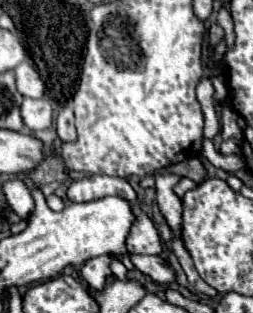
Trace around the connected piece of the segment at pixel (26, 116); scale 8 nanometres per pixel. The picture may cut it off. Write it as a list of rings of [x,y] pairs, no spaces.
[[[24,98],[22,102],[22,120],[30,130],[44,130],[52,124],[52,106],[48,100]]]

